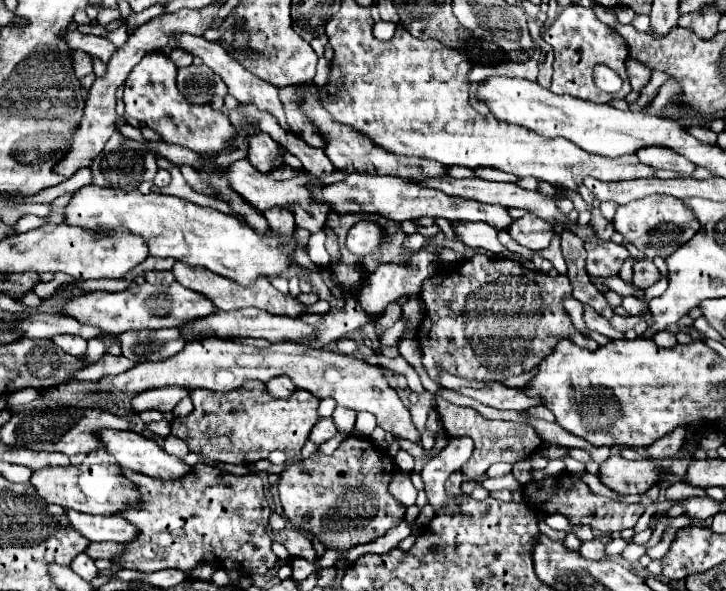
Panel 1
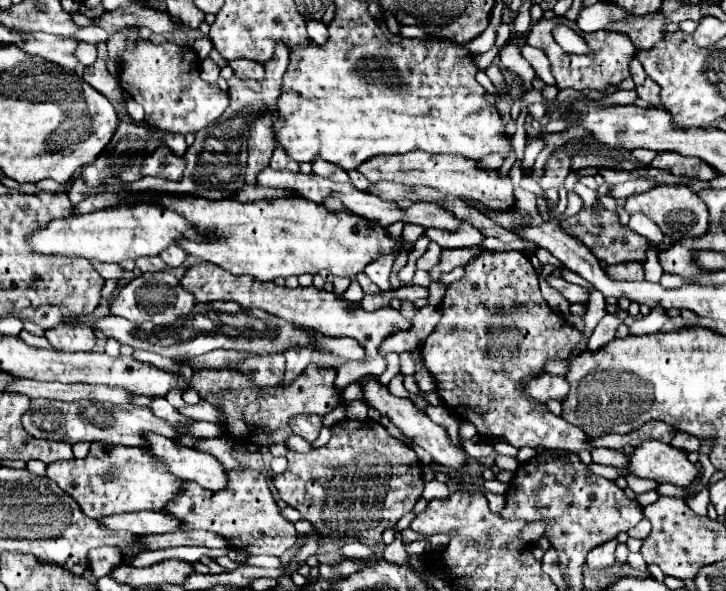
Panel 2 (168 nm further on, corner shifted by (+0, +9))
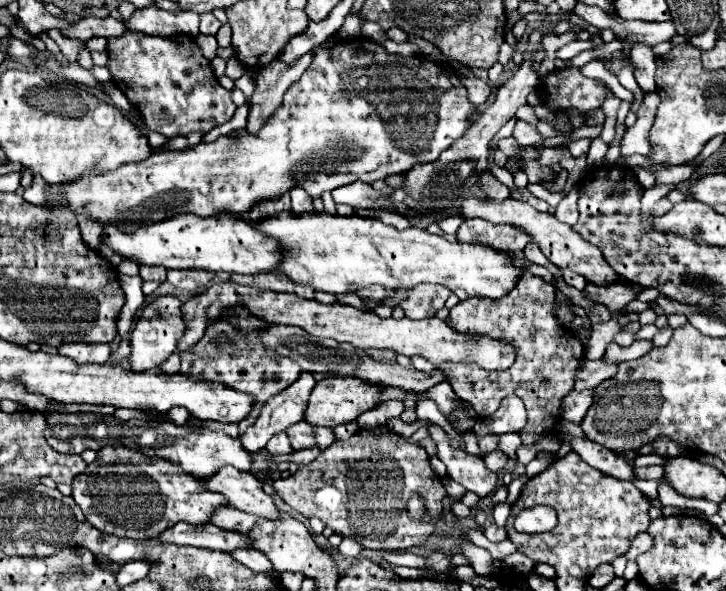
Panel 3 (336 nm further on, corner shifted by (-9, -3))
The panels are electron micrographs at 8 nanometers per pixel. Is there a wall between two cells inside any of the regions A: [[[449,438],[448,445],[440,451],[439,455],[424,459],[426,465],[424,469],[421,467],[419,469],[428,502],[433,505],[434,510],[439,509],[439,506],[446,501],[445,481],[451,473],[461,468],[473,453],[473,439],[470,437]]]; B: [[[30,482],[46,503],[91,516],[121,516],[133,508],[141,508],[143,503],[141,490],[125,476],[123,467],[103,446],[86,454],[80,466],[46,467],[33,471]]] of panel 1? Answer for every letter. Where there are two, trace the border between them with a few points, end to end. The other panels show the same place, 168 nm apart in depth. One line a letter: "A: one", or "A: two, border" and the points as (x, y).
A: one
B: one

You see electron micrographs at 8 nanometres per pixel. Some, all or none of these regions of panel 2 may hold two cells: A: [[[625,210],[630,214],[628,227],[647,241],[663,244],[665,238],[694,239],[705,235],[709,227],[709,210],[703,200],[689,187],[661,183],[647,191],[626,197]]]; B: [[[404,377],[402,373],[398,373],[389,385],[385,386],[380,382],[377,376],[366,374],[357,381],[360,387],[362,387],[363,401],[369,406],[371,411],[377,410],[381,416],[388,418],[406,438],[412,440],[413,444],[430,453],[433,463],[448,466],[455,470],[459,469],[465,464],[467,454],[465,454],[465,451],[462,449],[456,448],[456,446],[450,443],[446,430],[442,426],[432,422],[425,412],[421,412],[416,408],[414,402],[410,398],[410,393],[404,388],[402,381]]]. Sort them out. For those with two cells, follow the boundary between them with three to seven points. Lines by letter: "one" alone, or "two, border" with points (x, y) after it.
A: two, border (631, 215), (637, 212), (647, 215), (665, 237)
B: two, border (388, 386), (387, 388), (394, 395), (409, 397)

